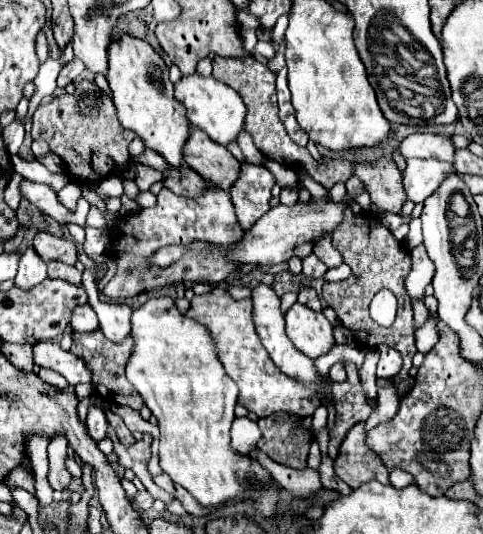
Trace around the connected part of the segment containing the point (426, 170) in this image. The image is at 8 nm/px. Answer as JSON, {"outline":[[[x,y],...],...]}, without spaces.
{"outline":[[[408,159],[406,169],[402,173],[402,183],[408,201],[422,203],[428,193],[438,189],[442,177],[452,173],[452,163],[434,161],[434,159]]]}

